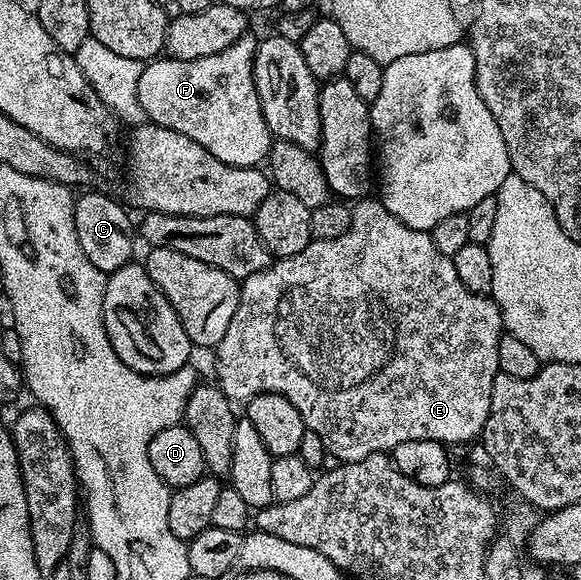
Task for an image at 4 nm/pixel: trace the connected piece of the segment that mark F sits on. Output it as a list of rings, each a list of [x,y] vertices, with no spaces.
[[[240,37],[227,51],[207,55],[203,59],[175,61],[154,59],[139,75],[139,103],[152,124],[195,139],[199,147],[207,147],[215,159],[235,167],[257,167],[269,156],[274,136],[263,119],[259,95],[255,91],[253,60],[258,38]]]

